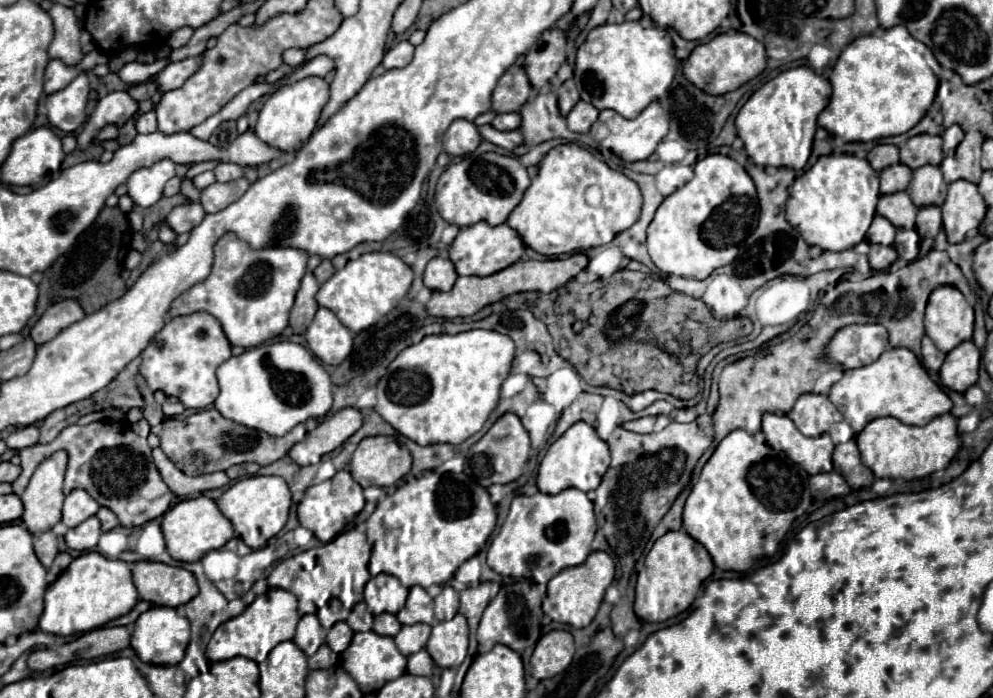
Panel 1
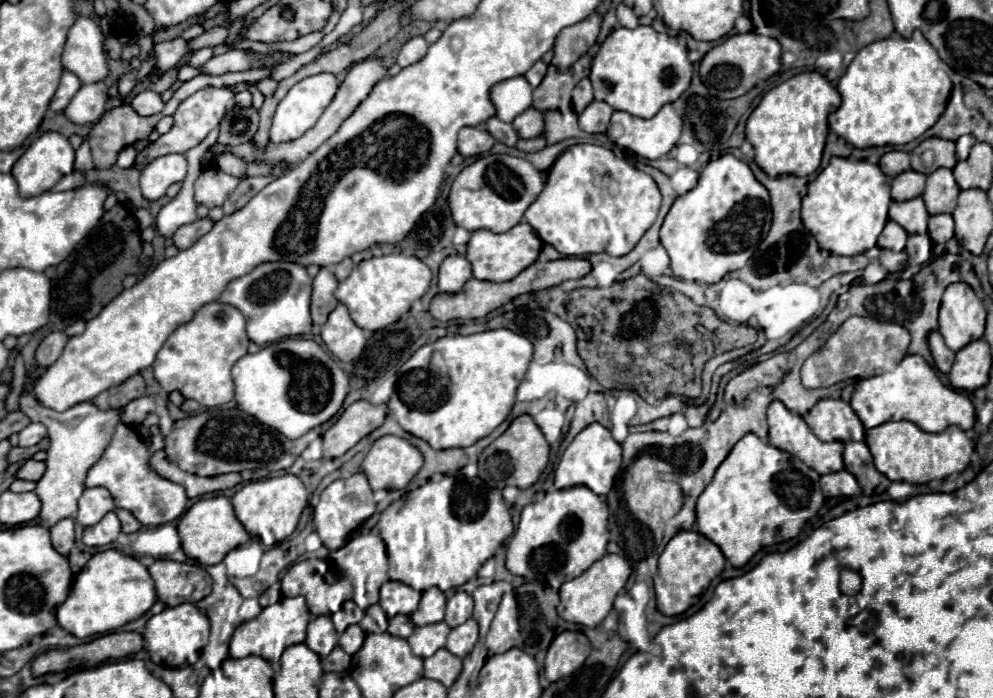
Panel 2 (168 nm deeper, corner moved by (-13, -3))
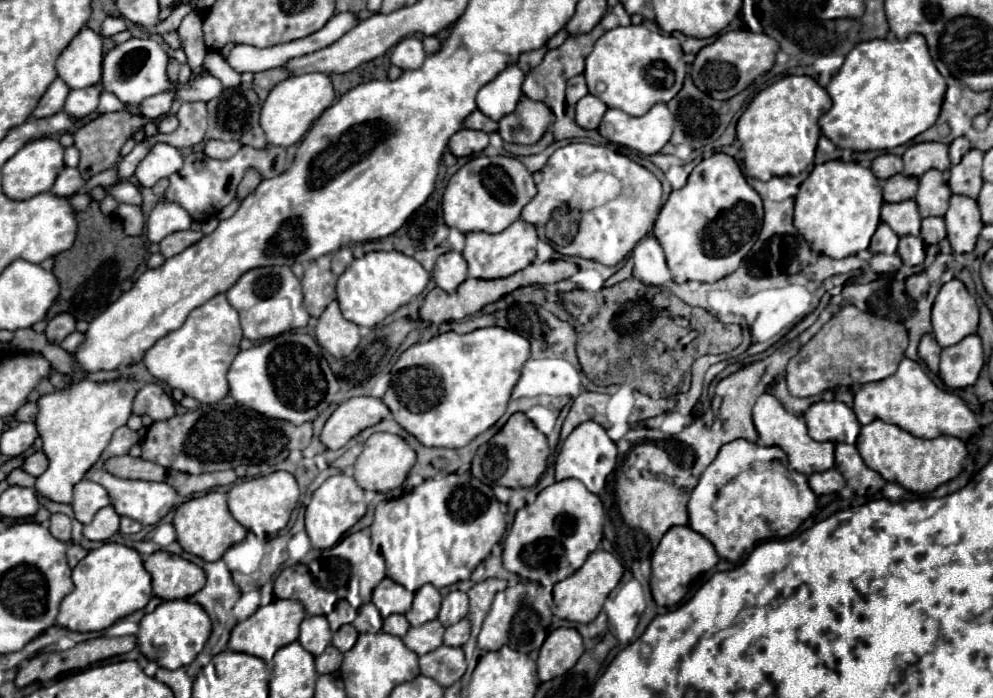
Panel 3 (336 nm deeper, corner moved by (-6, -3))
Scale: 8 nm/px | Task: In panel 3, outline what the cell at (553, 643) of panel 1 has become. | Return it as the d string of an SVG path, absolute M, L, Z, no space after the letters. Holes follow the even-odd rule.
M557 628L553 630L541 646L537 658L539 680L551 680L565 674L575 666L583 654L583 638L575 628Z

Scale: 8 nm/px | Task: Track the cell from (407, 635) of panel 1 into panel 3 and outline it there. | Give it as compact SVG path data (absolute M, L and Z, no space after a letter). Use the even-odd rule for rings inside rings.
M431 620L423 626L409 628L409 632L403 636L403 642L409 650L423 656L443 644L443 632L445 628L439 624L439 620Z

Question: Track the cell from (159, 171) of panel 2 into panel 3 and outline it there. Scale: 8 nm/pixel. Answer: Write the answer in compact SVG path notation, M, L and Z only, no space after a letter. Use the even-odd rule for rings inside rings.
M157 142L151 146L151 150L147 152L147 156L139 162L137 166L137 180L151 188L157 180L171 176L173 172L177 172L183 166L183 156L181 152L165 142Z

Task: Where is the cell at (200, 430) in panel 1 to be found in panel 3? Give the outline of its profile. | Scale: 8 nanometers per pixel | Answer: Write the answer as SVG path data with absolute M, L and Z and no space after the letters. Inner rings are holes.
M201 404L197 410L181 414L181 416L173 416L171 420L163 420L163 422L153 422L147 428L145 438L141 440L141 458L155 462L163 468L173 468L179 472L187 472L187 474L203 474L203 472L215 472L215 470L227 470L227 468L235 468L235 466L249 466L249 464L261 464L261 462L271 462L275 464L277 460L285 460L289 456L291 450L305 450L311 442L311 422L305 422L301 426L295 426L287 420L275 420L275 418L267 418L247 406L241 404Z

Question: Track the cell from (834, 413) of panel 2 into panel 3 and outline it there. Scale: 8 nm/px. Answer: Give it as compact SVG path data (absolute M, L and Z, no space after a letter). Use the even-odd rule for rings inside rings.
M838 400L814 403L803 418L809 436L817 442L855 444L861 429L853 410Z

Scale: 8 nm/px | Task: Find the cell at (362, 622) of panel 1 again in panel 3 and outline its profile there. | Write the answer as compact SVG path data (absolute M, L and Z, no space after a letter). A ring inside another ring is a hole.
M363 604L357 612L357 618L353 620L353 626L357 632L379 632L383 618L373 604Z

